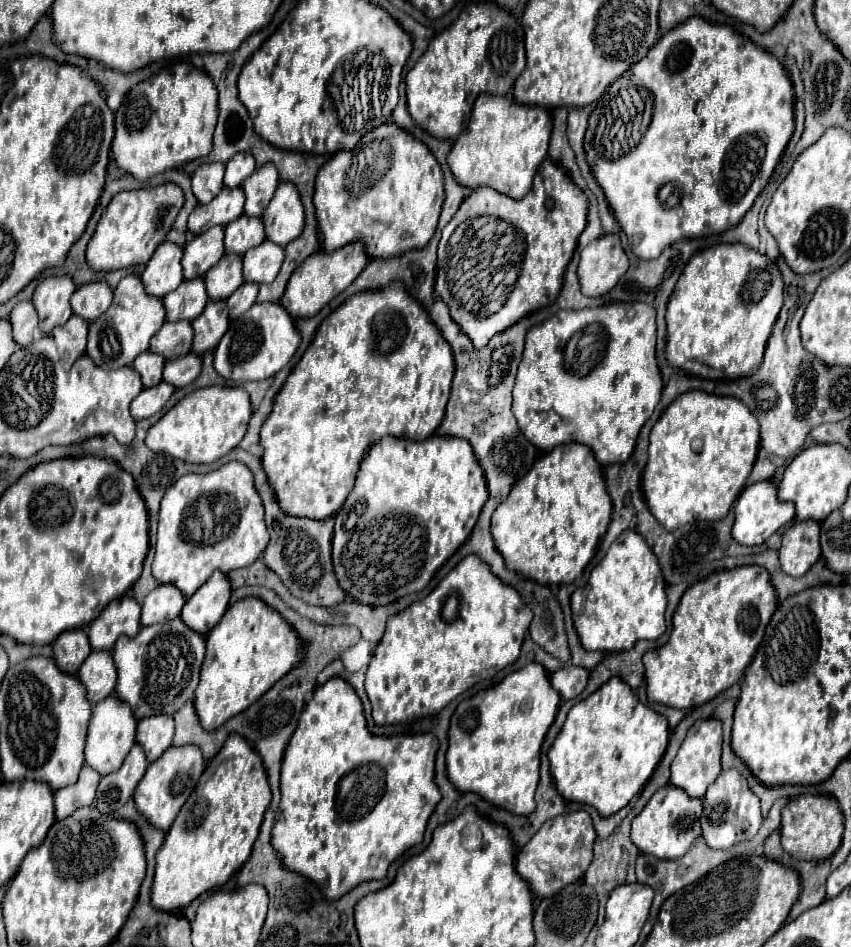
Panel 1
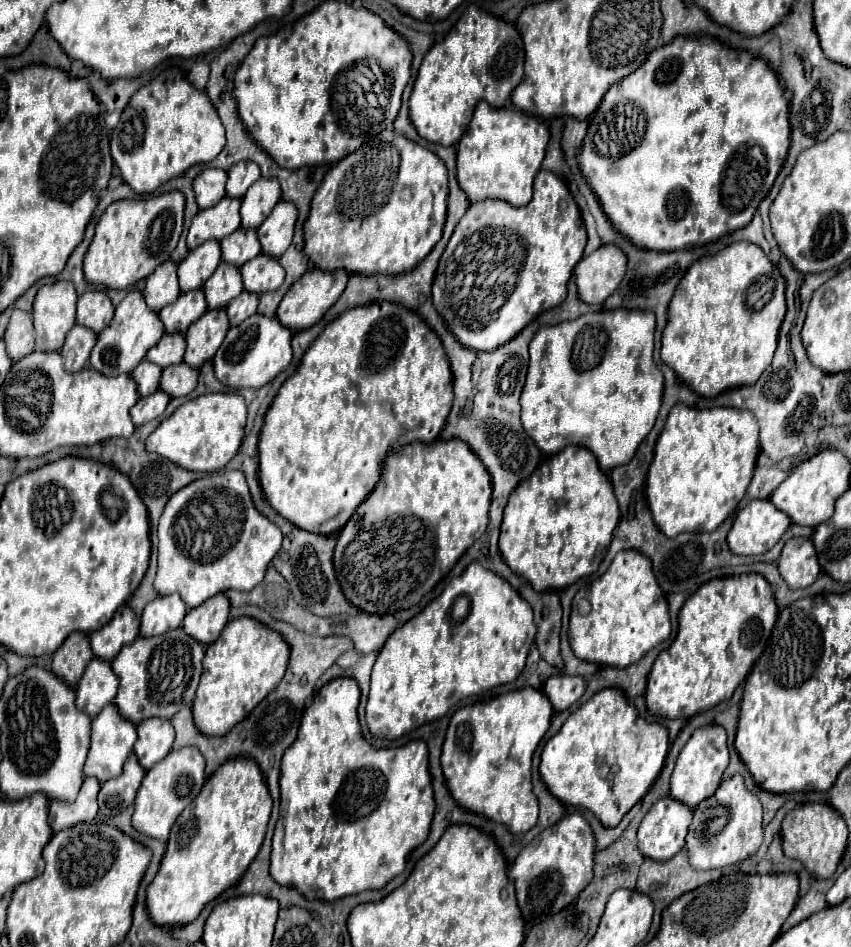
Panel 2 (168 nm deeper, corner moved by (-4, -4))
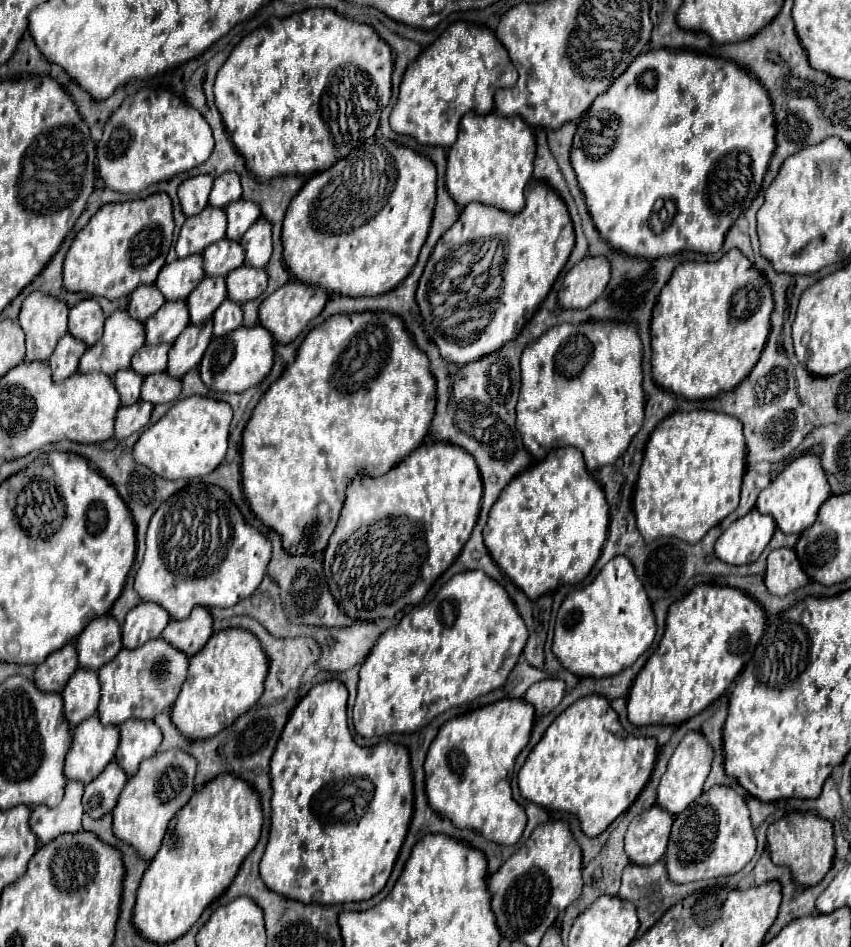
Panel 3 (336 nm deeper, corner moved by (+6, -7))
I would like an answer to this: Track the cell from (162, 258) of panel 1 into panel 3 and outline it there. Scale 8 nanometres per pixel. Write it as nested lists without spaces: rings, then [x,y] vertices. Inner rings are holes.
[[[156,284],[138,286],[138,288],[130,294],[128,312],[130,312],[132,318],[144,322],[144,320],[150,318],[152,314],[156,314],[164,302],[166,302],[166,300],[164,300],[164,296],[158,292]]]

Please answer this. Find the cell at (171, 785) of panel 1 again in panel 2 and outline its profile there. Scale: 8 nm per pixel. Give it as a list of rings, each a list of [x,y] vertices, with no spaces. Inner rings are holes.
[[[182,747],[178,751],[168,753],[162,761],[158,761],[142,779],[142,785],[138,789],[136,801],[134,801],[134,815],[132,815],[132,827],[148,837],[154,837],[158,841],[168,841],[168,833],[180,811],[192,803],[192,799],[200,793],[204,779],[204,757],[196,747]]]

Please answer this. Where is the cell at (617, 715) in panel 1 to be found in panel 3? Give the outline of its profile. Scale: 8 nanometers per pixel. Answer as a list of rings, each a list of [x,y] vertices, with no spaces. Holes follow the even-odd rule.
[[[590,694],[576,700],[548,726],[542,740],[528,754],[524,766],[518,772],[518,788],[524,798],[546,810],[564,810],[576,814],[582,832],[586,836],[598,836],[608,828],[612,820],[616,820],[630,808],[630,804],[646,786],[656,762],[656,748],[656,738],[628,734],[620,726],[618,714],[610,706],[610,702],[600,694]]]

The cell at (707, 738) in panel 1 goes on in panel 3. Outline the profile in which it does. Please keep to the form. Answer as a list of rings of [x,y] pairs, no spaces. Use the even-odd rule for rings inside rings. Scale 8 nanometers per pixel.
[[[686,732],[686,736],[676,746],[676,750],[668,762],[668,768],[660,780],[656,802],[660,806],[664,806],[672,816],[680,814],[686,806],[690,806],[702,794],[702,786],[710,774],[712,758],[714,758],[714,752],[712,752],[710,742],[706,742],[706,736],[702,732]]]

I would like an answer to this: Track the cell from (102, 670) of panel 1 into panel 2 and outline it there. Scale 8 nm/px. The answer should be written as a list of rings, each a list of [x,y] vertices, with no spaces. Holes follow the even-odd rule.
[[[92,659],[82,675],[82,681],[76,687],[76,707],[86,709],[90,717],[98,715],[116,695],[116,675],[112,675],[110,663],[102,659]]]

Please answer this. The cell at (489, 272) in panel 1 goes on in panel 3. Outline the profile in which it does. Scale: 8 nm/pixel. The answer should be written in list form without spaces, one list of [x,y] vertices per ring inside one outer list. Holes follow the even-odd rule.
[[[532,178],[524,190],[524,196],[526,206],[518,214],[508,214],[478,202],[468,204],[460,218],[438,240],[424,268],[416,302],[424,318],[424,328],[436,342],[442,358],[452,364],[462,366],[474,362],[514,340],[522,326],[540,308],[574,250],[574,226],[560,194],[546,182]]]

